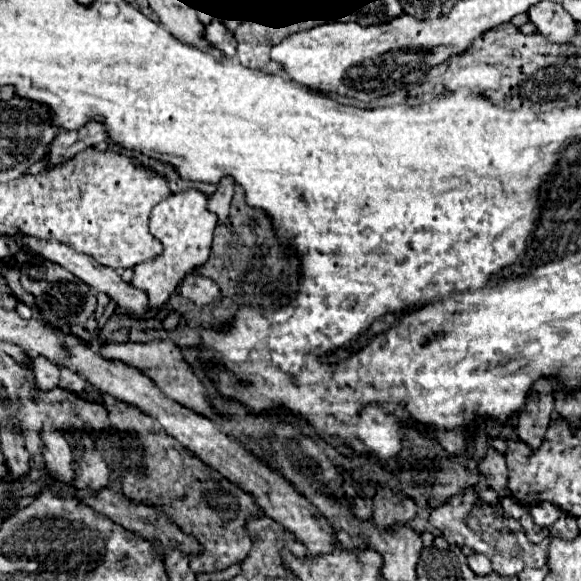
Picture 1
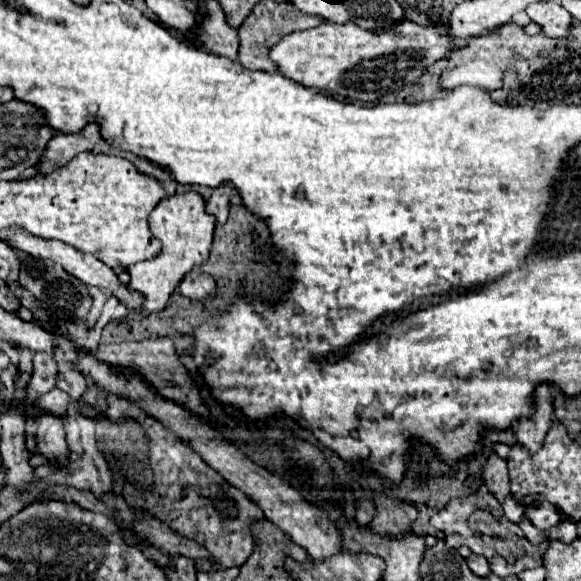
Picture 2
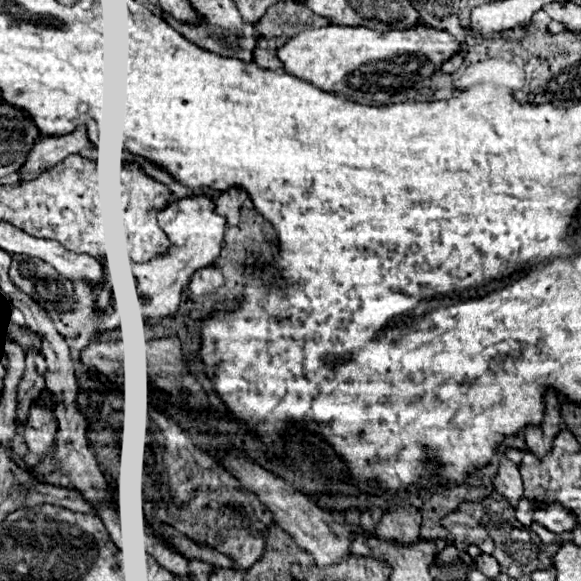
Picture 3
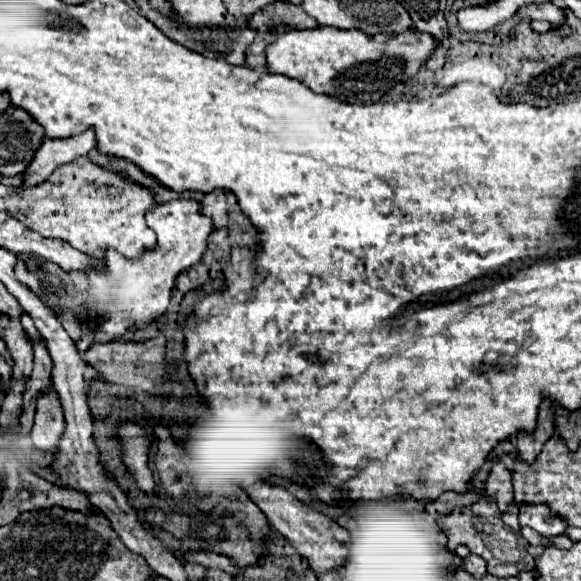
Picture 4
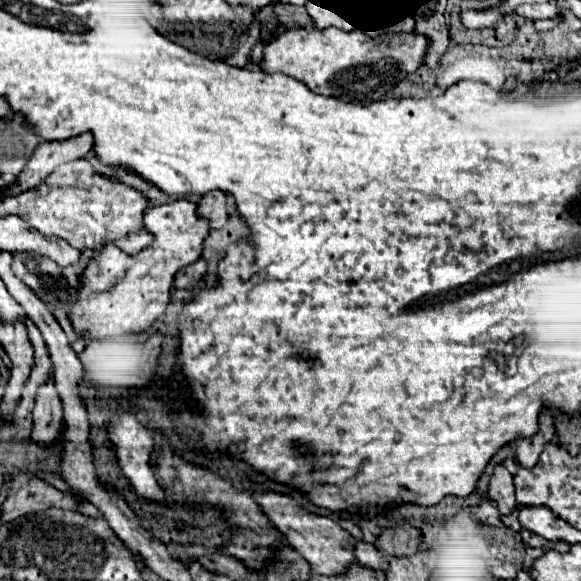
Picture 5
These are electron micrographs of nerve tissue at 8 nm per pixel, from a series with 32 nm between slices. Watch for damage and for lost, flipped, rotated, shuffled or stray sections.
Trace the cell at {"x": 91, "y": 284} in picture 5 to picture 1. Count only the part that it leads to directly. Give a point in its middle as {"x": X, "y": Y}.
{"x": 183, "y": 223}

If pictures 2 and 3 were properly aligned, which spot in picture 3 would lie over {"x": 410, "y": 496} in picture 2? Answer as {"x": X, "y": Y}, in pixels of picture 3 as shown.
{"x": 417, "y": 496}

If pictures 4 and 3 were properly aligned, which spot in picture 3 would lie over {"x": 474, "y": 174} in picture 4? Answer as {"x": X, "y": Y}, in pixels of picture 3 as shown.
{"x": 495, "y": 174}

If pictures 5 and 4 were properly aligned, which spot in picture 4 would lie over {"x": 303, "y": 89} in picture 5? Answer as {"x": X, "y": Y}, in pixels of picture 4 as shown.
{"x": 303, "y": 89}

